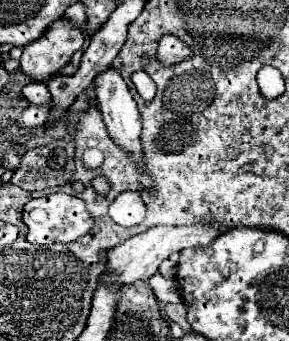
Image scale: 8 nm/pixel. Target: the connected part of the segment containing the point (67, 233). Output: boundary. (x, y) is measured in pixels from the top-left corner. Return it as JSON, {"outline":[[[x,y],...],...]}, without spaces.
{"outline":[[[64,192],[51,193],[45,198],[30,200],[24,206],[20,216],[28,228],[28,234],[26,234],[28,242],[42,244],[42,246],[50,246],[54,242],[72,242],[72,240],[84,236],[94,226],[94,220],[90,218],[90,214],[86,210],[84,200]]]}

